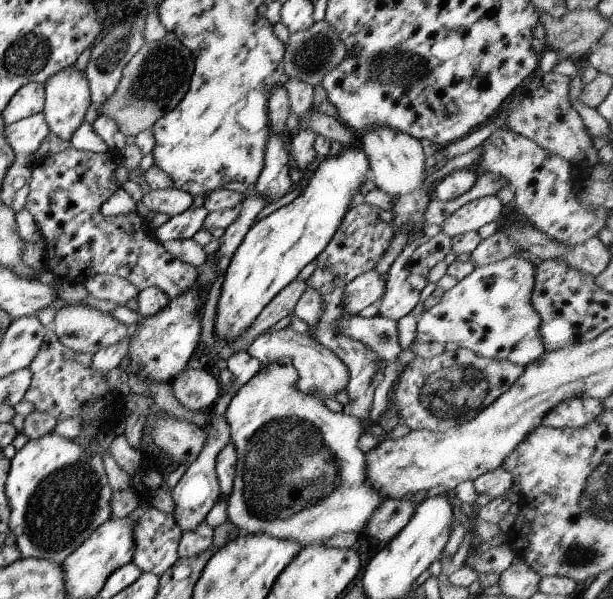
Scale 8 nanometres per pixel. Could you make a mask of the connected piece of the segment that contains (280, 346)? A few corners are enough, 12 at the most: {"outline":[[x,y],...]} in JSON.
{"outline":[[282,323],[247,354],[259,369],[289,358],[295,389],[319,403],[346,389],[349,373],[331,349]]}

